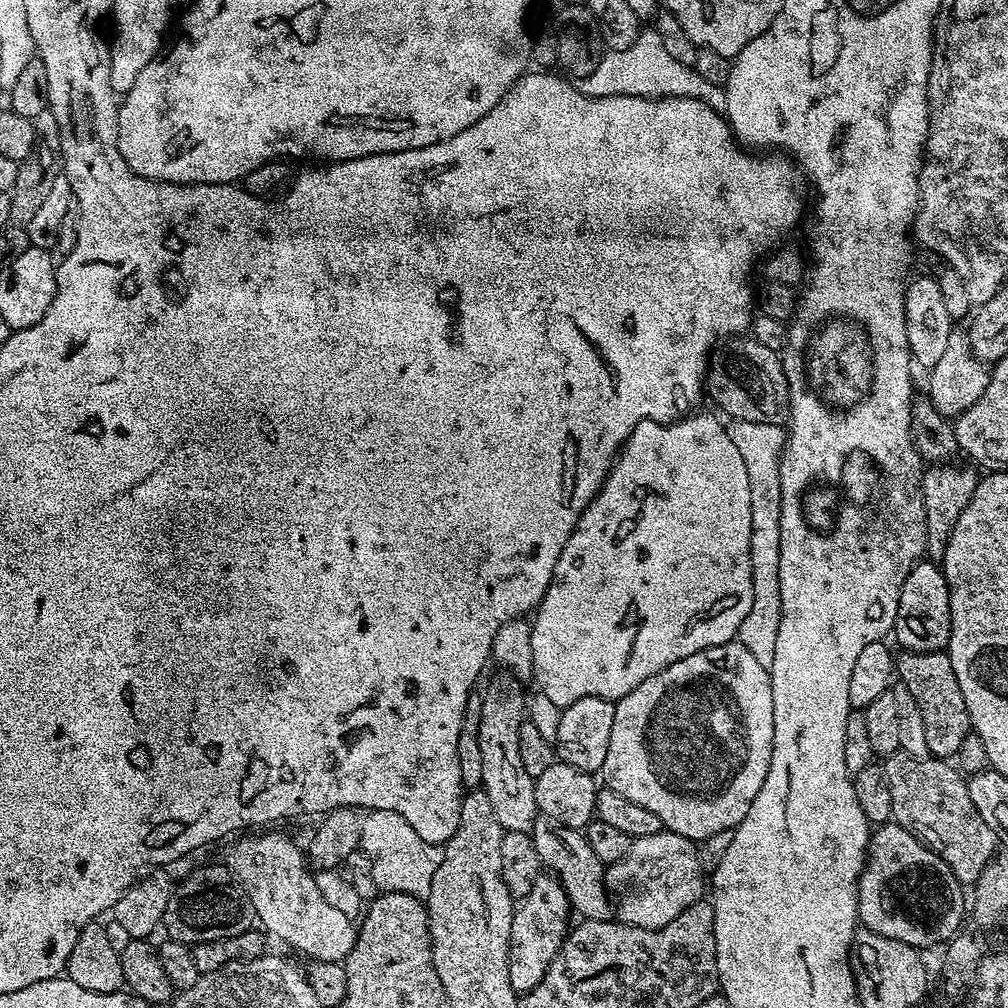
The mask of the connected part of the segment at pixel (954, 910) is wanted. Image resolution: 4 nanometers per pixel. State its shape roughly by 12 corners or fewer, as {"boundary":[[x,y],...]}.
{"boundary":[[895,822],[868,838],[863,927],[917,950],[966,920],[950,866]]}

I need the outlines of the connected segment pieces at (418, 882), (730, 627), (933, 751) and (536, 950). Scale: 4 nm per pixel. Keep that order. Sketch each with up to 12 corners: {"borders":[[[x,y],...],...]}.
{"borders":[[[390,810],[364,816],[359,851],[380,892],[421,898],[441,845]],[[646,418],[536,620],[561,710],[733,643],[750,474]],[[947,651],[909,652],[914,694],[932,758],[955,757],[972,723]],[[541,874],[515,905],[510,986],[534,990],[570,931],[566,890]]]}

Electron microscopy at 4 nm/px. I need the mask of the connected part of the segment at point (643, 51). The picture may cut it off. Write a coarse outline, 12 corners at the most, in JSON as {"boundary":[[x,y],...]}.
{"boundary":[[654,30],[605,51],[586,96],[685,96],[717,110],[723,87],[682,66]]}

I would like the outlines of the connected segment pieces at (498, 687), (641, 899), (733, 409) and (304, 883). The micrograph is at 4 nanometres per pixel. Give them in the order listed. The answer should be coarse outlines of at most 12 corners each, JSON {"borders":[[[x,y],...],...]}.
{"borders":[[[500,670],[483,689],[482,790],[505,832],[531,833],[536,782],[518,734],[525,685]],[[662,830],[607,865],[619,923],[661,928],[701,903],[697,841]],[[748,334],[710,357],[706,396],[732,420],[783,425],[781,353]],[[272,831],[223,863],[269,937],[343,962],[353,917],[322,898],[305,849]]]}

